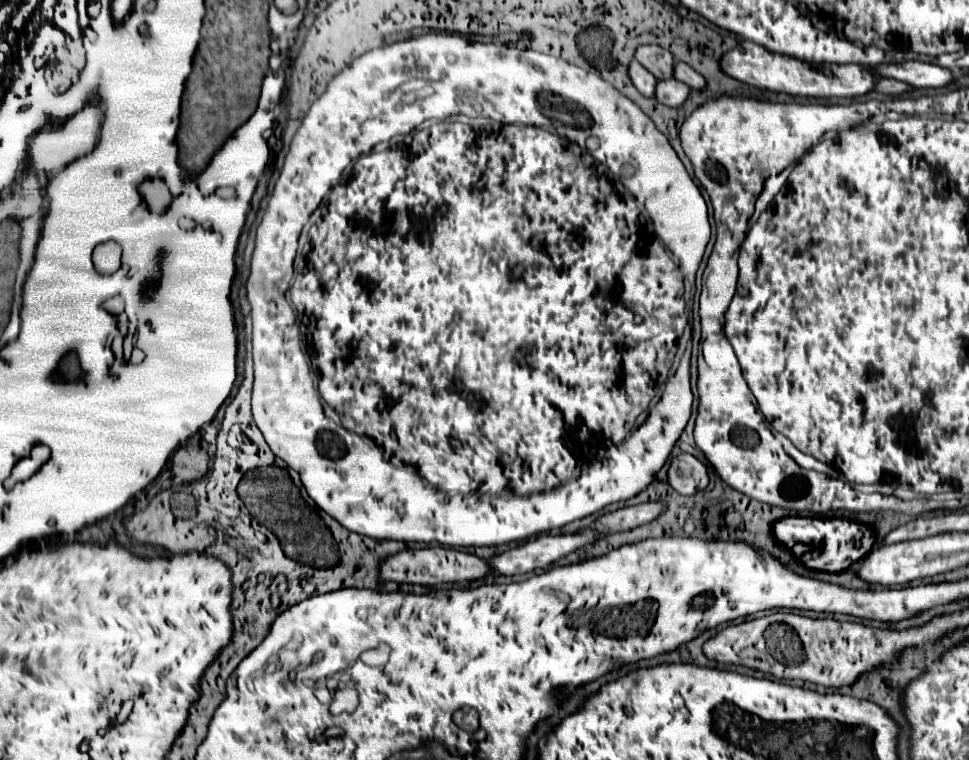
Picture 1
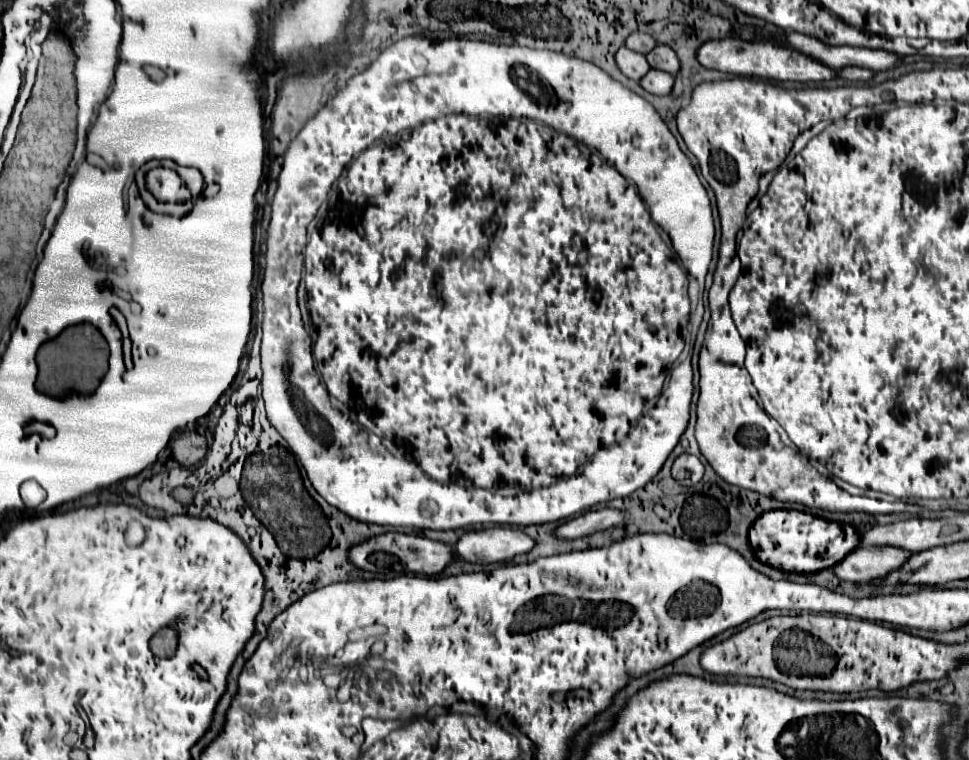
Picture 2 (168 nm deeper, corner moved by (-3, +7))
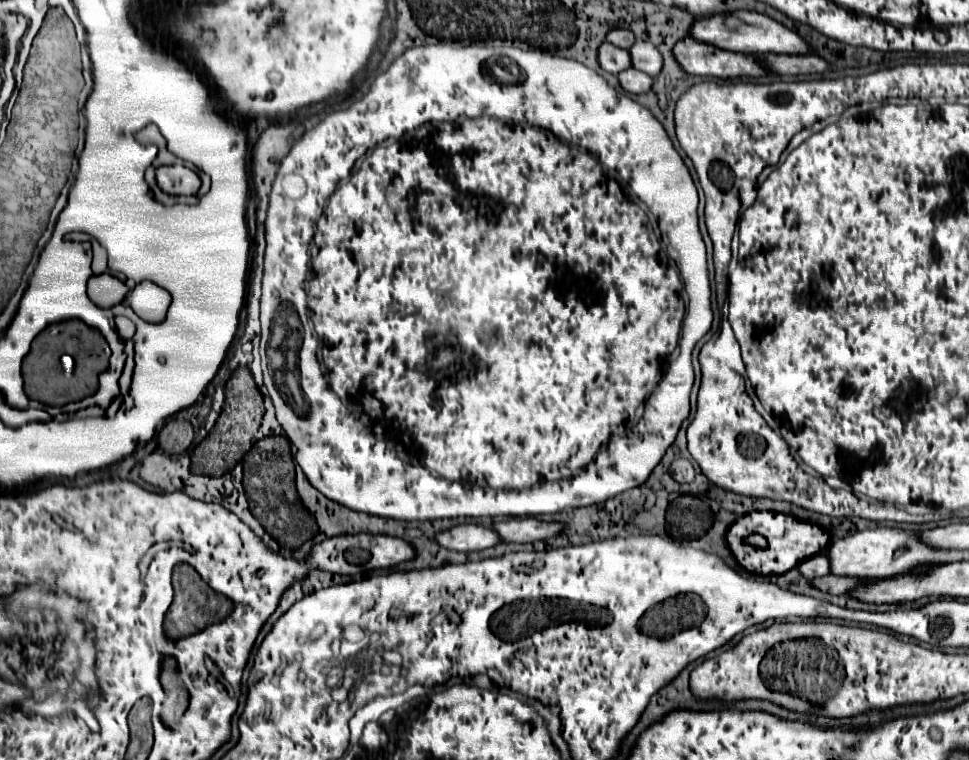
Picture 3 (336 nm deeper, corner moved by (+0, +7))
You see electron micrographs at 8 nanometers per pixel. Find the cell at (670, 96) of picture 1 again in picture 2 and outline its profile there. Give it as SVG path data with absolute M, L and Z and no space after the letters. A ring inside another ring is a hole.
M649 70L641 80L639 80L641 88L651 92L651 94L657 94L657 96L665 96L671 92L673 88L673 76L663 72L663 70Z

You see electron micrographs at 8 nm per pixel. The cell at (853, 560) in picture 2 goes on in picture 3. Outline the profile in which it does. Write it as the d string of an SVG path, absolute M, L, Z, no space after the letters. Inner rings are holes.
M818 554L818 556L814 556L814 558L808 558L808 560L804 560L800 566L798 566L798 570L802 572L802 576L806 576L806 578L822 578L822 576L828 576L830 574L830 562L828 562L828 556L822 556L822 554Z

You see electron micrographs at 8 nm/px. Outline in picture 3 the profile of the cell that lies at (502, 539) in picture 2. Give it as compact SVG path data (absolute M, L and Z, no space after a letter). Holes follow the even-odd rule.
M460 524L454 526L442 534L438 534L438 544L454 550L454 552L476 552L486 550L502 542L500 536L496 536L492 526L482 524Z

